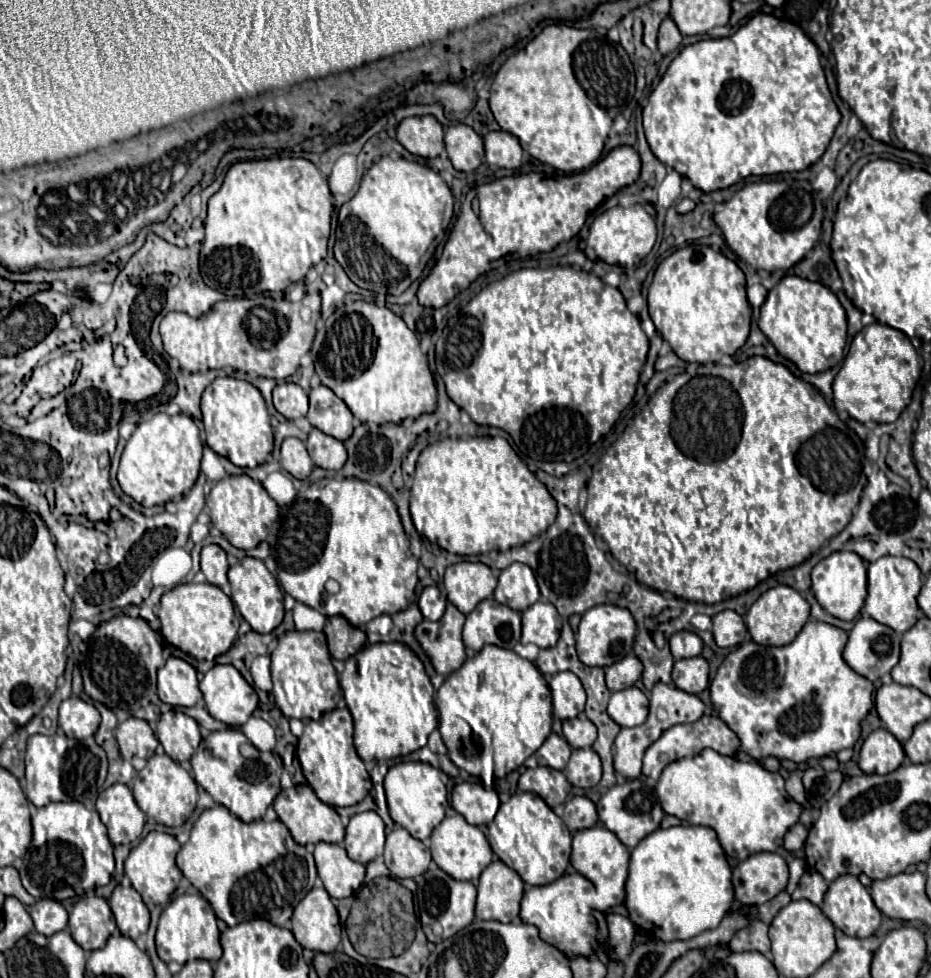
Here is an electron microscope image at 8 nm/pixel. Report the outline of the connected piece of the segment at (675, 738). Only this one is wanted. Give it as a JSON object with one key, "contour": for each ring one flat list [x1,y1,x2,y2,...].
{"contour":[[703,716,701,720,697,720,693,724,677,724,677,726,669,728,667,732,663,732,663,736,647,748,645,758,643,758,643,774,657,780,665,766,669,766,677,760,697,756,705,748,713,748,725,756,737,756,741,752,741,740,739,740,739,736,735,736,735,732,731,732,731,728,727,728,727,724,719,716]]}

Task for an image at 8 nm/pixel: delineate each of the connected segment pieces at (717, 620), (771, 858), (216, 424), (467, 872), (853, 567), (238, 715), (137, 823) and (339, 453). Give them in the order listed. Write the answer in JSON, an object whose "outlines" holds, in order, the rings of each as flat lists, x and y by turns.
{"outlines":[[[723,610,713,616,713,638,719,648,739,646,747,636,743,618,733,610]],[[759,852,739,862,733,870,735,898,741,904,765,904,785,890,787,862,775,852]],[[215,378,201,396,201,412,207,434,207,446,219,456,229,458,235,466,255,468,267,460,273,450,273,430,261,392,237,378]],[[459,814,445,818,431,834,431,854,433,854,433,862,451,878,455,880,477,880,481,876,481,872,491,864,493,852,491,846,485,838,485,834,477,828,467,824,467,820]],[[835,552,823,558,811,572,813,594,821,608,839,620,855,620,867,594,867,570,865,562,853,552]],[[229,664,213,666,199,682,209,714,227,724,241,726,257,708,257,694,251,684]],[[113,784,103,790,97,798,97,812,101,822,107,826,109,840,115,846,131,844,143,832,145,814,135,804,135,798,125,784]],[[313,428,309,432,309,438,305,442,309,456,313,458,315,466,325,468,325,470,341,470,345,460,347,460,347,450,343,442,335,440,333,436,327,436]]]}

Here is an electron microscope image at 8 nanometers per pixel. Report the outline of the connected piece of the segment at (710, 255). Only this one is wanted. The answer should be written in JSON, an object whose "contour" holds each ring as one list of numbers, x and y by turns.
{"contour":[[685,246,665,258,655,270,647,300,649,316,657,332,685,362,719,362,725,354,733,356,749,338,751,306,745,296,745,275,733,260,711,250,709,246]]}

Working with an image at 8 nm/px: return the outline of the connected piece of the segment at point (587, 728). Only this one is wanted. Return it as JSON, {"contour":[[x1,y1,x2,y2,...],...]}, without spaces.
{"contour":[[581,712,577,718,563,722,563,738,571,748,589,748,597,738,595,724]]}

